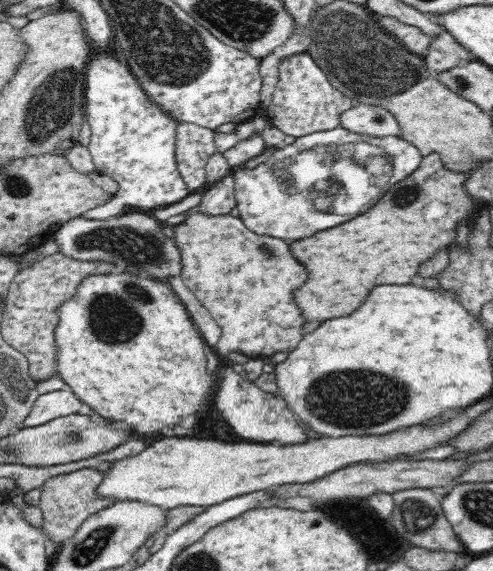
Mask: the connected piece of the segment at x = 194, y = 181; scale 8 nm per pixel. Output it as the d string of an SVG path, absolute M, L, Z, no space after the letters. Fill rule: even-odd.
M179 123L176 134L178 169L192 192L207 186L207 160L216 152L214 131L194 123Z

